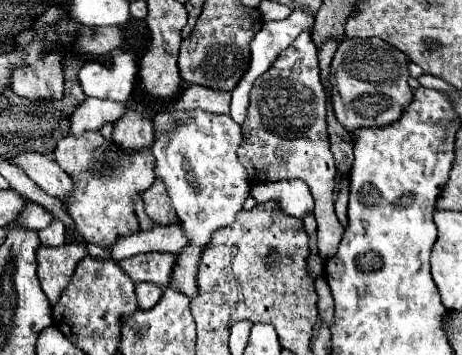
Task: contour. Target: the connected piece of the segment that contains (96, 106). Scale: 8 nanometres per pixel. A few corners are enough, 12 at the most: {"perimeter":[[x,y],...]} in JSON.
{"perimeter":[[85,99],[71,115],[71,133],[97,131],[127,111],[117,101]]}

